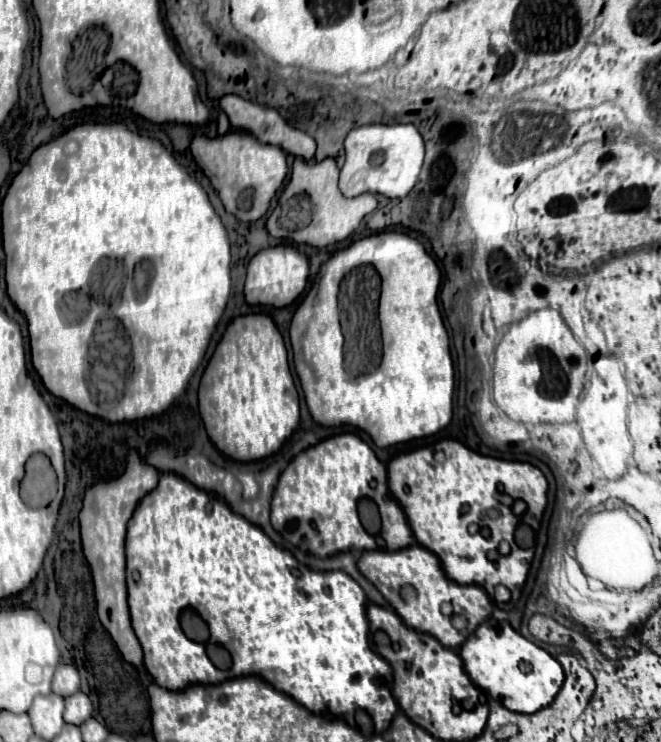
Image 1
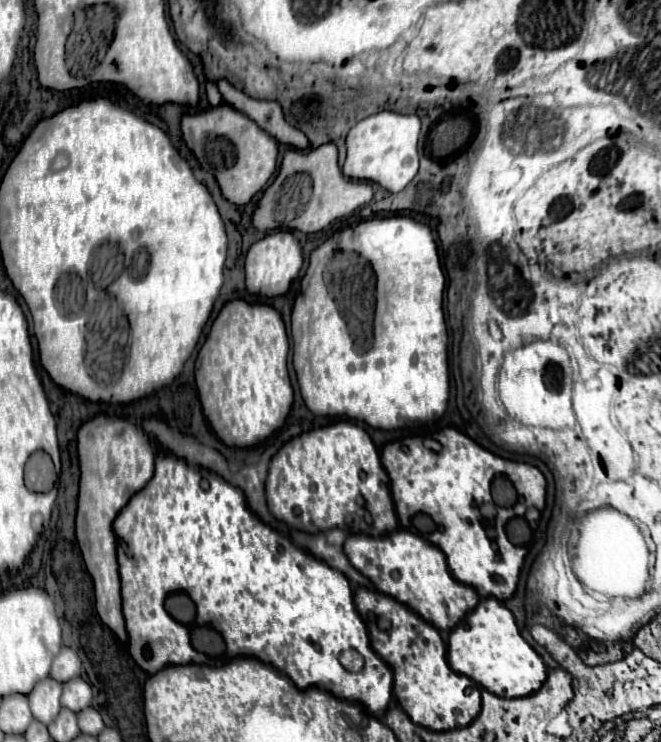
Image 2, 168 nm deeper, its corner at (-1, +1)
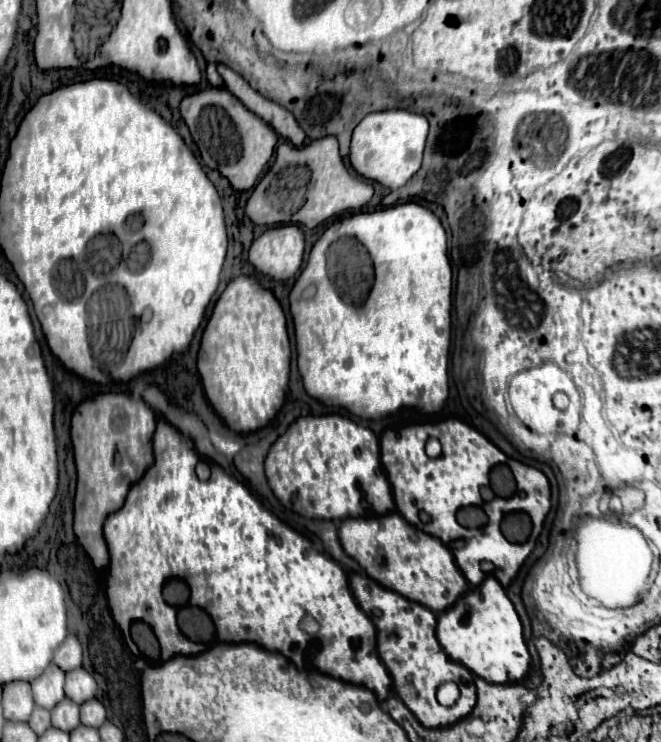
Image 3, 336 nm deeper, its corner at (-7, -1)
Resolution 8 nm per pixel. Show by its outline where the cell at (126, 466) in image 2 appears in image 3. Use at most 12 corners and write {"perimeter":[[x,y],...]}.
{"perimeter":[[124,393],[72,415],[74,533],[100,575],[104,521],[154,463],[156,413]]}

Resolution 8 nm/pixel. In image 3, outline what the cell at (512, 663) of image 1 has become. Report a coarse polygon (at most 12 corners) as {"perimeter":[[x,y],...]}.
{"perimeter":[[494,577],[440,613],[442,649],[484,681],[530,673]]}

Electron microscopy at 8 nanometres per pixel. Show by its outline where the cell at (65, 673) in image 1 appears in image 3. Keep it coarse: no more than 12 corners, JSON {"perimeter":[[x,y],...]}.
{"perimeter":[[74,635],[54,653],[66,673],[82,667],[82,647]]}

